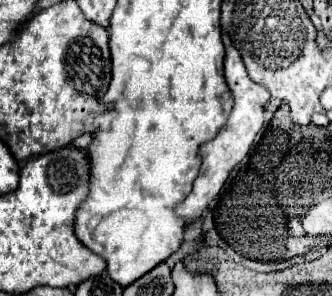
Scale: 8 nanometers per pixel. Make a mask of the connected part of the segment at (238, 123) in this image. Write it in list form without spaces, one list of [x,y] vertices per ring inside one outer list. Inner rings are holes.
[[[222,32],[222,40],[224,40],[224,46],[226,46],[226,62],[224,62],[224,74],[226,74],[226,82],[234,94],[234,110],[228,118],[228,124],[218,132],[216,138],[212,138],[210,142],[202,144],[200,146],[200,156],[202,156],[202,168],[200,168],[200,174],[194,182],[194,188],[192,192],[186,196],[186,200],[176,206],[176,212],[186,218],[186,222],[190,224],[194,218],[202,216],[202,212],[208,208],[208,204],[218,196],[220,188],[224,186],[228,174],[232,172],[232,168],[242,162],[242,158],[248,154],[252,142],[254,142],[254,136],[260,132],[262,124],[264,124],[264,104],[270,100],[270,92],[256,84],[254,80],[250,80],[246,68],[244,68],[244,62],[240,60],[240,52],[234,48],[230,36],[226,32]]]

